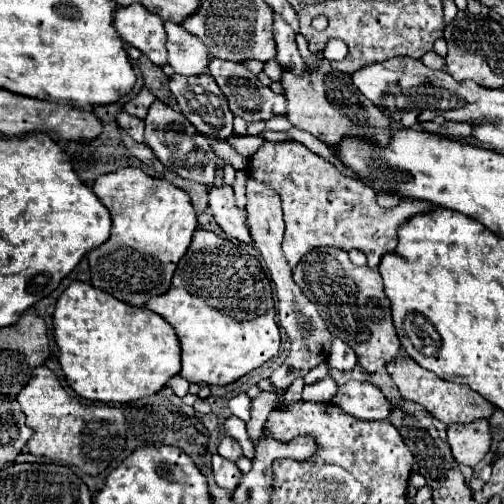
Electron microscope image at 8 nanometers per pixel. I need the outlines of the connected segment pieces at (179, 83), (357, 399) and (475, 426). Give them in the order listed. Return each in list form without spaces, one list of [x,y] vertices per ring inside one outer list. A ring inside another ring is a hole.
[[[173,75],[169,79],[169,87],[177,99],[179,111],[187,115],[187,121],[201,133],[211,139],[229,139],[233,133],[233,113],[229,111],[225,95],[215,85],[215,79],[211,75],[197,75],[197,77],[183,77]]]
[[[347,381],[337,389],[331,403],[341,407],[347,415],[363,421],[387,419],[391,413],[387,397],[369,381]]]
[[[477,419],[469,425],[449,425],[447,439],[457,463],[475,467],[491,447],[491,431],[485,419]]]

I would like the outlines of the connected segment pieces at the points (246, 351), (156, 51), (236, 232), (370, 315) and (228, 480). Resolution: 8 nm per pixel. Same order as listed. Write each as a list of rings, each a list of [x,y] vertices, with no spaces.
[[[197,229],[187,253],[181,257],[167,293],[149,299],[147,309],[161,315],[173,329],[181,347],[181,377],[189,383],[229,385],[261,367],[279,353],[279,327],[275,323],[271,283],[251,249],[235,245],[211,231]]]
[[[143,5],[119,7],[115,11],[115,27],[123,41],[143,51],[149,61],[163,67],[167,65],[167,33],[159,15],[147,11]]]
[[[229,185],[209,189],[209,211],[229,237],[235,237],[243,243],[253,243],[245,213],[235,205],[235,195]]]
[[[317,247],[309,251],[293,269],[293,279],[307,299],[315,303],[327,329],[353,347],[357,363],[373,373],[383,369],[401,349],[393,327],[389,299],[383,293],[383,281],[377,269],[357,267],[347,253],[337,247]]]
[[[213,455],[213,475],[215,475],[215,483],[227,491],[235,491],[241,479],[239,467],[233,461],[223,459],[221,455]]]

